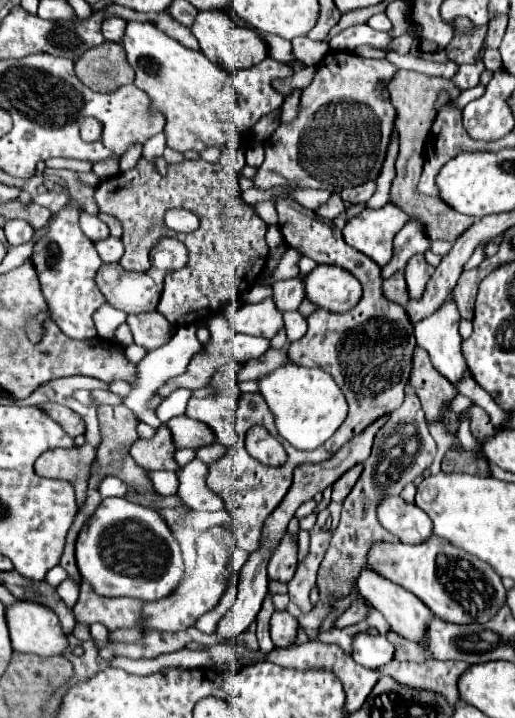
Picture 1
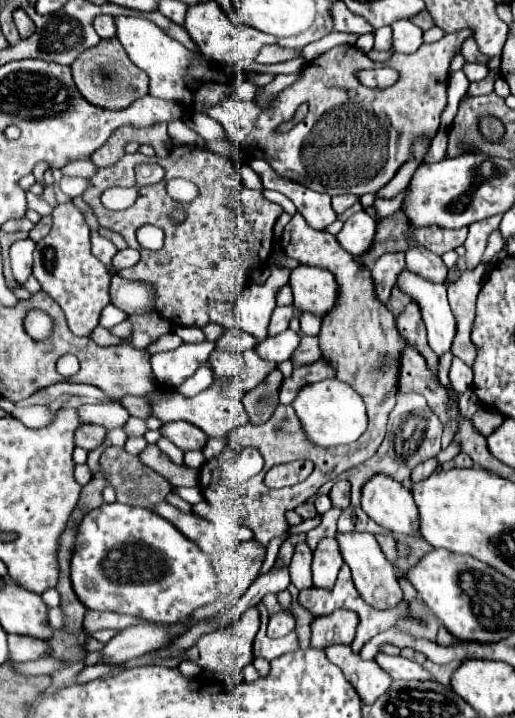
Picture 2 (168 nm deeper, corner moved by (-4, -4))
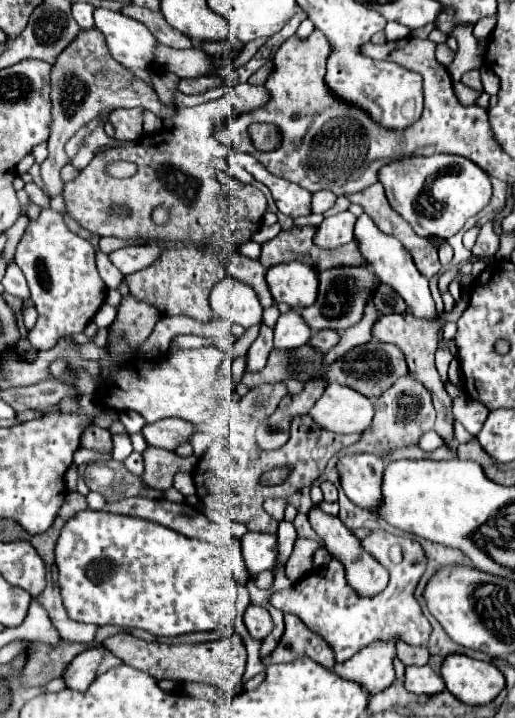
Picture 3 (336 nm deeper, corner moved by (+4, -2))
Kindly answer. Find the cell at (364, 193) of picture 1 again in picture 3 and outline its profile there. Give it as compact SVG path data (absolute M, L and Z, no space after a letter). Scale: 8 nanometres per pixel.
M318 191L312 193L312 213L326 213L336 203L336 195L330 191Z

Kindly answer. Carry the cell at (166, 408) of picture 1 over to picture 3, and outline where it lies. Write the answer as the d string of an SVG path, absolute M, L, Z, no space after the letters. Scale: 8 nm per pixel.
M122 411L120 413L120 421L122 421L122 425L126 427L126 431L132 435L132 433L138 433L144 425L146 425L146 421L144 421L144 417L140 415L140 413L136 413L136 411Z

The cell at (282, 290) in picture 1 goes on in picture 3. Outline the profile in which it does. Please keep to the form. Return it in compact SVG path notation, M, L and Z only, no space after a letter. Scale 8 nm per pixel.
M262 323L260 335L256 337L256 341L248 349L248 367L246 369L260 371L266 365L270 349L272 349L272 329L266 323Z

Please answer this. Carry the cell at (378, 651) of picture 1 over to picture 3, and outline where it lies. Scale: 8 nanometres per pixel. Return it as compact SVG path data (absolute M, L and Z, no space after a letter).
M406 665L406 671L404 671L404 681L408 691L412 693L438 693L444 689L444 681L440 675L436 675L428 665Z

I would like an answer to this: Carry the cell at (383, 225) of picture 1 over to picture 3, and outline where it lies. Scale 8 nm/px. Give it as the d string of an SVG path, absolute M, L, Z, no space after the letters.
M350 211L326 217L322 225L318 227L314 241L318 243L318 247L324 247L324 249L334 249L334 247L350 243L354 239L356 219L358 217L352 215Z

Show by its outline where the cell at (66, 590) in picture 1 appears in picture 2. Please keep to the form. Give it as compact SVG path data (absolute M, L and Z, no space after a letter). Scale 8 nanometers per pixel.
M54 607L54 609L48 611L48 623L50 623L50 629L52 629L52 631L62 629L64 617L62 617L62 609L60 609L60 607Z

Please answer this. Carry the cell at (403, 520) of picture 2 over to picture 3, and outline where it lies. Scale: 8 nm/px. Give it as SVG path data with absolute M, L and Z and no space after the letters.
M350 455L338 465L340 483L352 503L376 515L382 497L382 475L386 463L374 455Z

